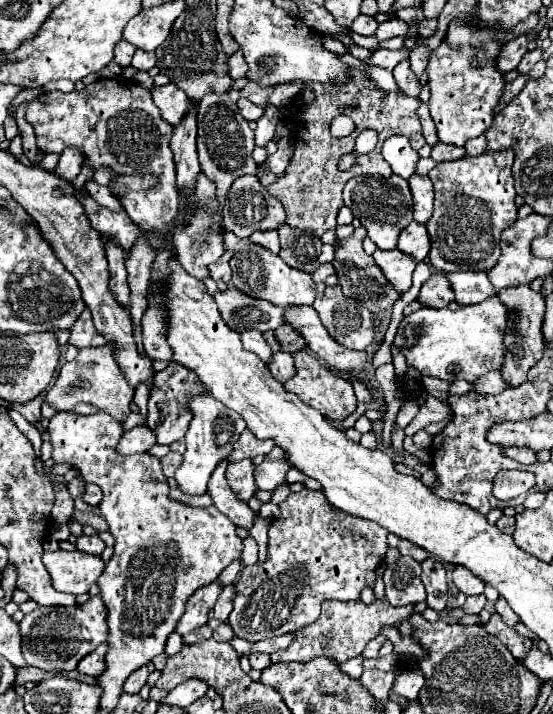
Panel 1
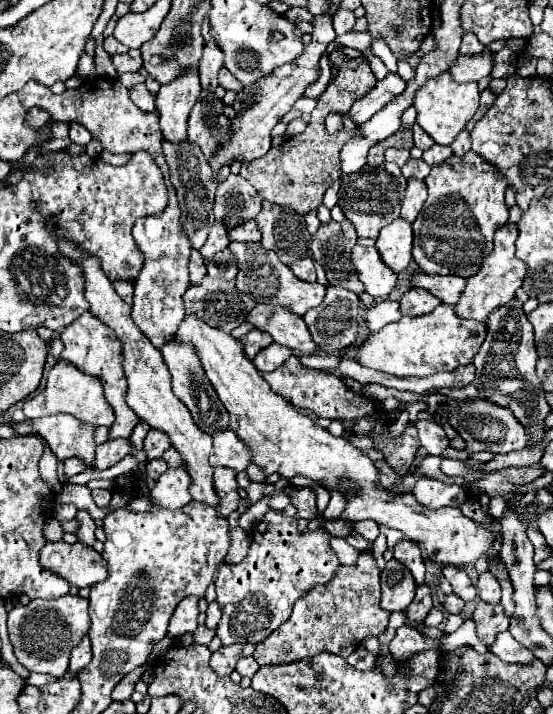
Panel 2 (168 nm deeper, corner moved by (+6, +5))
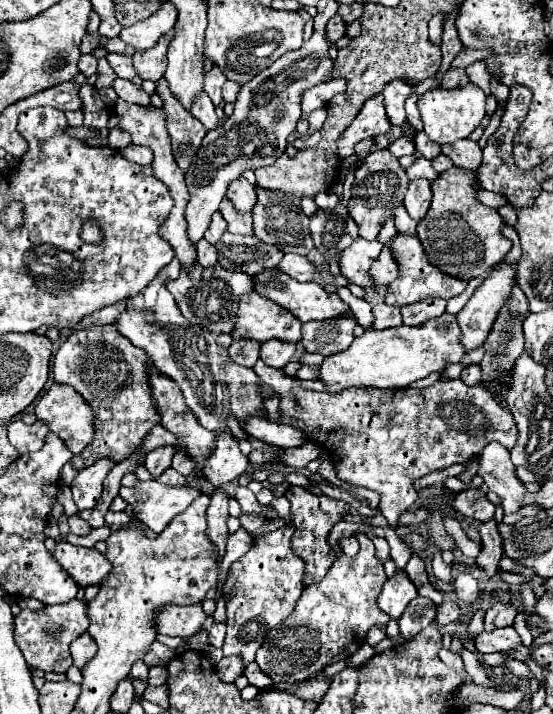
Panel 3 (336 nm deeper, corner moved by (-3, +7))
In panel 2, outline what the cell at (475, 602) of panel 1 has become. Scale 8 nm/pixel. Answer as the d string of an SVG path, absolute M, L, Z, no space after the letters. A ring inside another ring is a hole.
M446 595L446 599L444 599L444 603L442 603L442 607L444 607L444 611L446 613L462 613L462 609L464 609L464 601L458 597L458 595Z

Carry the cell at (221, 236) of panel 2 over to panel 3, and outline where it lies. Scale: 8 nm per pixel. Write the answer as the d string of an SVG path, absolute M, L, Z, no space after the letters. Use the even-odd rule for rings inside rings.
M215 211L215 213L213 213L213 219L211 219L211 225L209 225L209 229L205 231L205 239L207 239L211 245L215 245L217 239L221 239L223 233L225 233L225 219L221 217L219 211Z

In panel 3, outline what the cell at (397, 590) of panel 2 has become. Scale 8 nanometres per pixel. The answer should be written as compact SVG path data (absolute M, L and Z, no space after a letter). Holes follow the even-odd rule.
M397 573L385 583L381 595L377 597L377 605L391 619L399 619L401 613L405 611L405 607L409 605L409 601L415 597L417 597L415 585L411 585L411 581L405 577L405 573Z

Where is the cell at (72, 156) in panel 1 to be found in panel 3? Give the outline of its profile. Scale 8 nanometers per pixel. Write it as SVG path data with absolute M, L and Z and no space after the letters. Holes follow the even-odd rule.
M83 85L79 91L79 97L83 101L83 113L85 113L85 127L93 127L93 129L103 129L107 125L109 119L109 111L105 107L105 103L101 101L101 97L97 95L97 91L91 85Z

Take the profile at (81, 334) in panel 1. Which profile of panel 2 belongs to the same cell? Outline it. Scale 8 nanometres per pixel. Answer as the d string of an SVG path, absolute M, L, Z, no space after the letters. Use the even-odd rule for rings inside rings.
M82 313L76 321L72 321L60 335L62 343L64 343L64 351L62 357L70 363L74 363L76 367L80 367L82 371L88 371L96 377L102 379L104 383L104 395L108 399L108 403L114 407L114 415L116 421L112 425L110 437L130 437L132 429L138 423L138 415L124 403L124 391L126 391L126 379L124 379L124 371L122 371L122 357L120 357L120 341L112 335L112 331L108 331L108 327L104 327L92 313Z

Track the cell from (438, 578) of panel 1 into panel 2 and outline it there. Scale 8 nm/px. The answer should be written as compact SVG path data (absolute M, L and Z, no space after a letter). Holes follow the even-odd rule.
M422 583L418 589L416 589L416 597L414 597L414 601L410 603L410 607L406 609L406 623L410 625L410 627L414 627L416 623L420 623L420 621L424 621L426 619L426 615L428 615L428 611L432 609L432 589L430 589L430 585L428 583Z

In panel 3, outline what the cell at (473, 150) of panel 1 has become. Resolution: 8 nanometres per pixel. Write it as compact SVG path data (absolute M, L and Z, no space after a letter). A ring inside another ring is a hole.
M471 139L441 145L441 153L445 153L455 163L455 167L459 167L459 169L477 171L477 167L481 165L481 149Z

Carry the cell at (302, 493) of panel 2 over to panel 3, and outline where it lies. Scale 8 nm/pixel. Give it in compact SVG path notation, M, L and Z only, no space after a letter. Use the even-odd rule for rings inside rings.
M291 487L285 497L289 499L291 503L291 523L295 533L293 533L293 539L291 539L291 545L293 545L293 553L299 555L303 561L305 561L305 577L303 577L303 583L305 587L311 585L311 583L317 583L325 577L325 573L329 571L329 565L337 559L337 553L331 549L331 545L327 543L329 539L329 531L335 523L343 521L343 517L349 513L349 503L345 501L337 501L337 499L331 499L331 497L317 497L317 495L311 495L309 491L305 491L303 487Z

